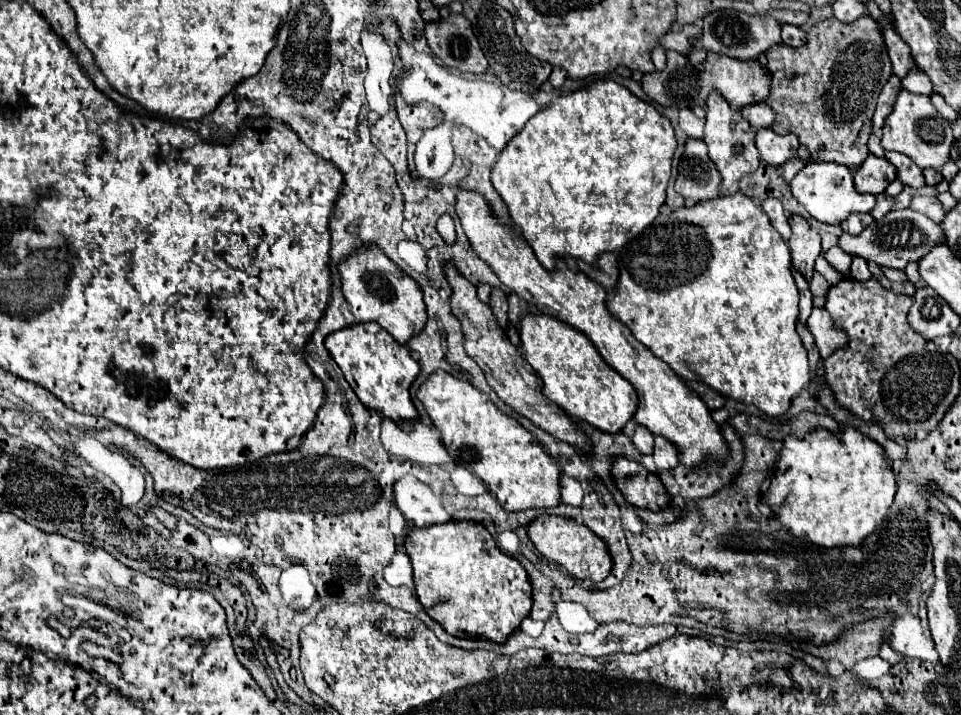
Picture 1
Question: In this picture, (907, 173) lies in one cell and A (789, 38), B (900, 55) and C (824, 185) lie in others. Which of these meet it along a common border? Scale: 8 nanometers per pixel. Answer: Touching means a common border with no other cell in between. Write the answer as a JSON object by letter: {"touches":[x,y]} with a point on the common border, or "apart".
{"A":"apart","B":"apart","C":"apart"}

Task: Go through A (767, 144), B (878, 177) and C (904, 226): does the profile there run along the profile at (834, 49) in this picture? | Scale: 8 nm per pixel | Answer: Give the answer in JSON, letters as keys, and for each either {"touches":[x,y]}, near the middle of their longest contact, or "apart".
{"A":{"touches":[787,132]},"B":{"touches":[861,162]},"C":"apart"}

